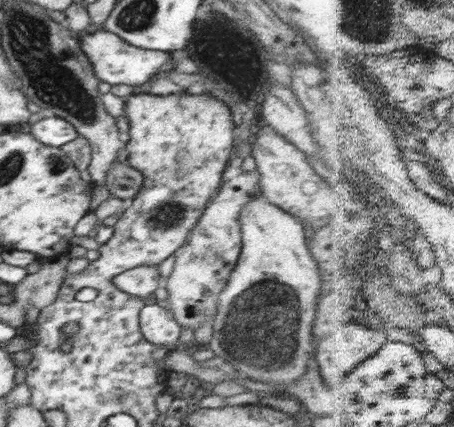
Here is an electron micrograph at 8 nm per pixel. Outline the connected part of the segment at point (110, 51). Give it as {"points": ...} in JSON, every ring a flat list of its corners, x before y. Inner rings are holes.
{"points":[[99,30,94,34,85,36,80,41,82,51,87,55,90,64,93,67,95,76,107,84,128,84,129,86,141,86,141,84,149,83,153,77,159,75,159,72,166,72,171,69,170,53,160,50,147,50,137,48,123,39,117,34,105,30]]}

